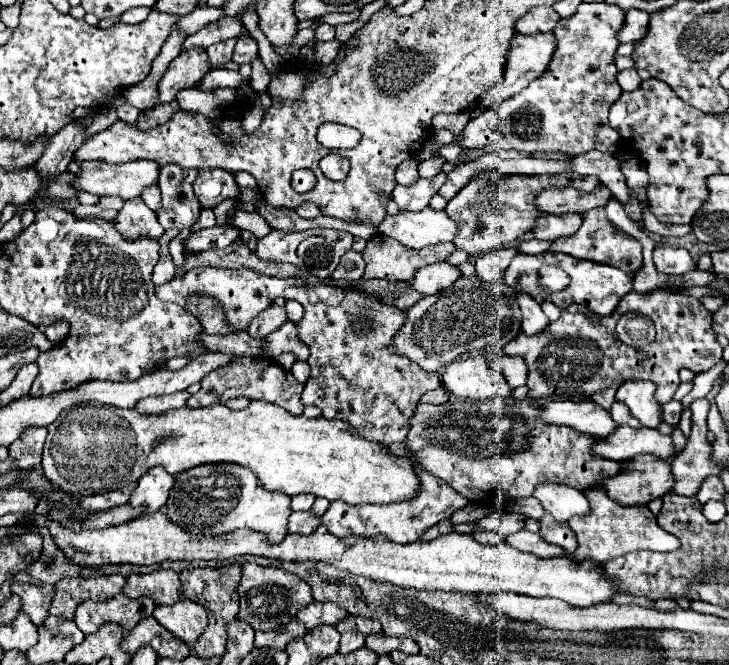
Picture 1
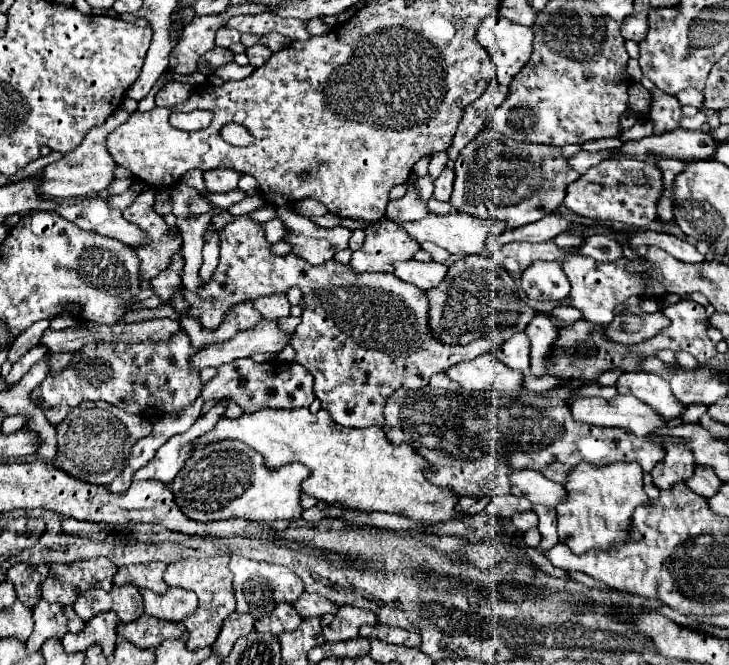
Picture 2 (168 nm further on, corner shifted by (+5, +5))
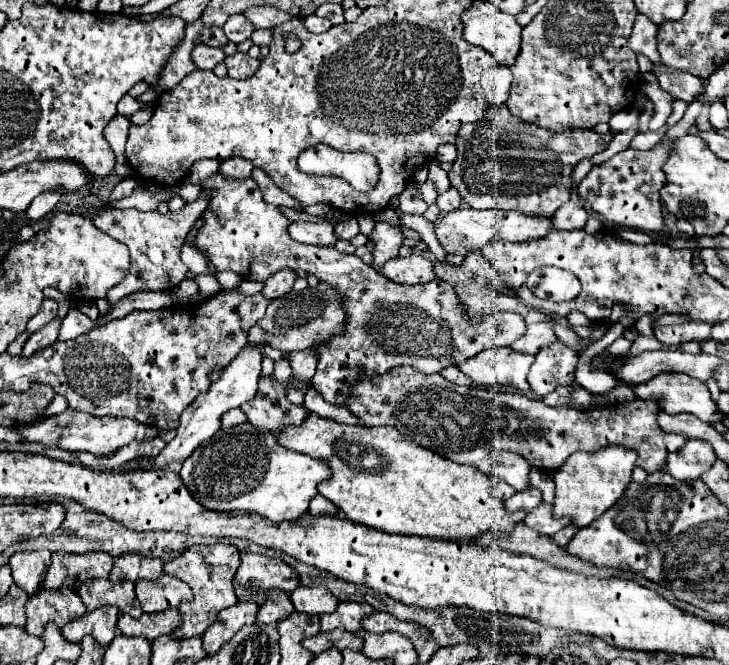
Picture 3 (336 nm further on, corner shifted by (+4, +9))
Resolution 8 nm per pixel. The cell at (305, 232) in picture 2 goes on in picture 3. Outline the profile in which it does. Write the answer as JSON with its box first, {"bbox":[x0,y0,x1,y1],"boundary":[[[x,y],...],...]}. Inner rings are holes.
{"bbox":[335,215,359,239],"boundary":[[[349,215],[345,221],[339,221],[335,225],[335,235],[339,239],[353,239],[357,233],[359,233],[359,223],[355,215]]]}

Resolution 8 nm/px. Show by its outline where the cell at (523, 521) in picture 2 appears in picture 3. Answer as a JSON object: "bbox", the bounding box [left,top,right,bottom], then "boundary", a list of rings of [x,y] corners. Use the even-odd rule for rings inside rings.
{"bbox":[525,503,569,535],"boundary":[[[541,503],[539,507],[535,507],[527,513],[525,525],[539,531],[541,535],[555,535],[559,529],[567,527],[569,523],[567,523],[567,519],[555,519],[553,517],[553,505]]]}

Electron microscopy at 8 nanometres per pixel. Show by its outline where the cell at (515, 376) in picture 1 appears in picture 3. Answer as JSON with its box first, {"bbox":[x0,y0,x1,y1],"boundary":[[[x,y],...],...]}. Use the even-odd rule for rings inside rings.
{"bbox":[511,323,557,355],"boundary":[[[533,323],[527,327],[527,333],[511,345],[511,349],[527,355],[537,355],[543,347],[551,345],[557,339],[551,323]]]}

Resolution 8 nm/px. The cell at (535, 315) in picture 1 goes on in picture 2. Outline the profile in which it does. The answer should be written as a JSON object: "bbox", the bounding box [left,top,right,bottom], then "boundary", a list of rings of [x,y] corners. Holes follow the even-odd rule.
{"bbox":[526,313,558,377],"boundary":[[[538,313],[530,321],[530,325],[526,327],[526,335],[528,335],[530,345],[532,345],[530,373],[536,375],[536,377],[542,377],[546,373],[544,359],[546,359],[546,355],[550,351],[550,345],[554,341],[554,337],[558,335],[556,325],[552,323],[552,319],[546,313]]]}

